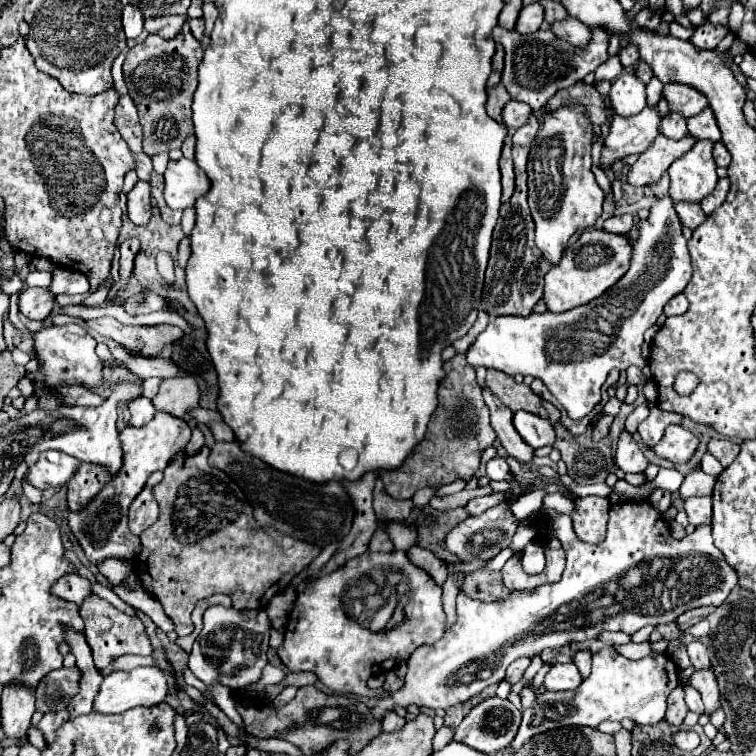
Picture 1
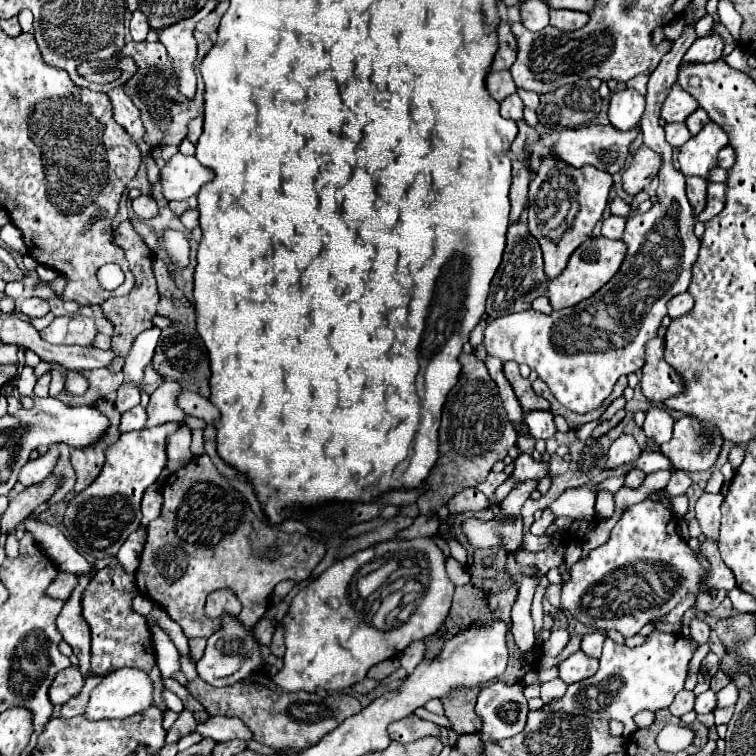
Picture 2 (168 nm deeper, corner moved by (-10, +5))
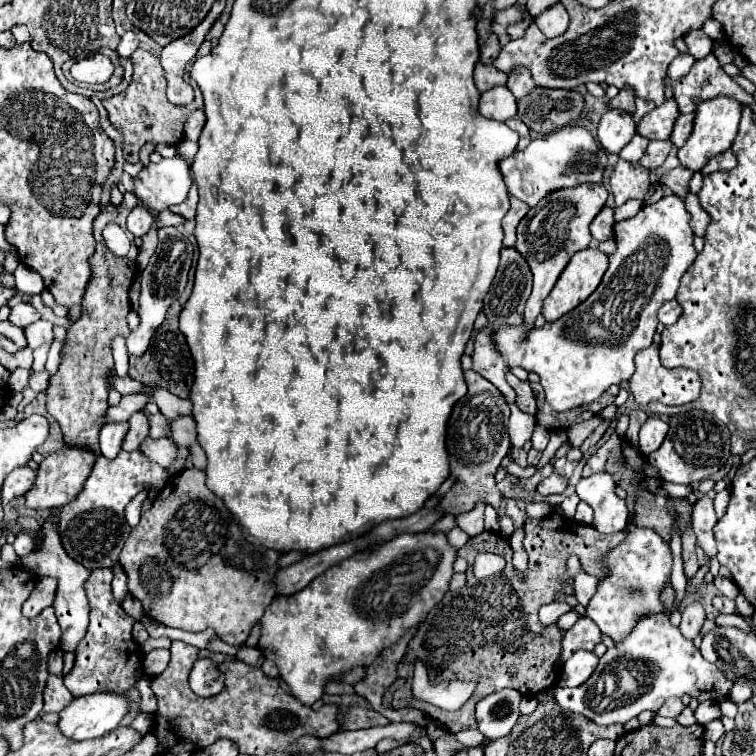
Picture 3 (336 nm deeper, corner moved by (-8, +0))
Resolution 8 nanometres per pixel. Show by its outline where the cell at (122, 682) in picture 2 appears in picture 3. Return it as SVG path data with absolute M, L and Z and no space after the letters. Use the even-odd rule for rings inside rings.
M92 694L74 698L58 716L60 732L70 740L90 740L112 732L128 712L124 694Z

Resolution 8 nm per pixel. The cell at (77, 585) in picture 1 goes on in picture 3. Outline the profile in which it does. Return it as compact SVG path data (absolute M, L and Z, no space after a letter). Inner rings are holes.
M38 578L36 586L34 586L34 592L28 596L28 600L26 600L24 606L22 606L22 614L28 616L28 618L34 618L34 616L38 616L44 608L52 606L56 584L58 584L58 582L54 582L54 578Z

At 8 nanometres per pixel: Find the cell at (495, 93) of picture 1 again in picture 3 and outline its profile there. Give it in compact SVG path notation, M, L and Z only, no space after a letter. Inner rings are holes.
M478 62L476 70L474 70L474 82L476 82L480 92L486 92L486 90L490 90L494 86L504 84L506 82L506 74L500 72L500 70L494 70L492 64Z

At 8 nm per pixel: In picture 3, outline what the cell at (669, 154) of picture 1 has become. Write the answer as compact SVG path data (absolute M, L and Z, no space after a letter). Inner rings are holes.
M618 160L610 174L610 188L616 206L622 206L632 198L644 200L650 190L650 172L642 170L638 164Z

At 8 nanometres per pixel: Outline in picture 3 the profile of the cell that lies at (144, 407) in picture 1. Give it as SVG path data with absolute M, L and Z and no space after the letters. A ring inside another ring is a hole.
M126 422L106 424L106 426L100 430L100 454L102 454L106 460L114 460L114 458L116 458L116 454L120 452L124 434L126 434Z

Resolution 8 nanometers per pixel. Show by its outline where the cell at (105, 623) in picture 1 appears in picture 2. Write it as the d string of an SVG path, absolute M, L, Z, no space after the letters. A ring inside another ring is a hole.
M120 563L100 569L82 593L82 613L92 631L92 673L102 675L120 667L136 667L150 671L156 665L152 633L146 619L132 609L132 599L138 595L134 575L126 573Z

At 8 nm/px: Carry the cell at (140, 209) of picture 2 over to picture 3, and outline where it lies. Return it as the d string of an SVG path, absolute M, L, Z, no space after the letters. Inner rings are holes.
M136 206L130 214L128 214L128 220L126 220L126 228L134 234L134 236L144 236L154 224L154 218L152 214L144 208L144 206Z

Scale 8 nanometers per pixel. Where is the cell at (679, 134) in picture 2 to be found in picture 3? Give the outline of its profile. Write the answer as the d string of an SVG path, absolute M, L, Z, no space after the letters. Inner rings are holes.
M652 140L652 142L648 144L644 156L640 158L640 166L646 168L646 170L650 170L650 172L656 170L656 168L660 168L660 166L664 164L670 148L672 148L672 142L670 142L670 140L666 140L666 142L662 142L662 140Z

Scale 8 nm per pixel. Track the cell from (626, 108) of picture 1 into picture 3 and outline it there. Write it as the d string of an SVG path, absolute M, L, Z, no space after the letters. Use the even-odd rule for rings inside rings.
M608 110L600 124L596 140L608 154L618 154L636 134L636 124L630 114L622 110Z

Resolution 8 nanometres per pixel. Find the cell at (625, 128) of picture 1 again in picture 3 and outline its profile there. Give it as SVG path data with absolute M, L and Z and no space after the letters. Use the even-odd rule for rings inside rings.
M564 126L560 130L554 130L554 132L546 134L546 136L540 136L536 140L532 140L524 150L516 150L512 156L508 156L506 160L500 162L500 170L502 170L504 182L506 182L508 194L522 200L524 204L528 204L532 208L544 196L548 196L548 194L552 194L556 190L574 188L574 186L578 186L582 182L588 182L588 184L602 182L602 172L606 168L606 162L608 162L608 154L598 146L594 136L586 128L582 128L582 126Z

